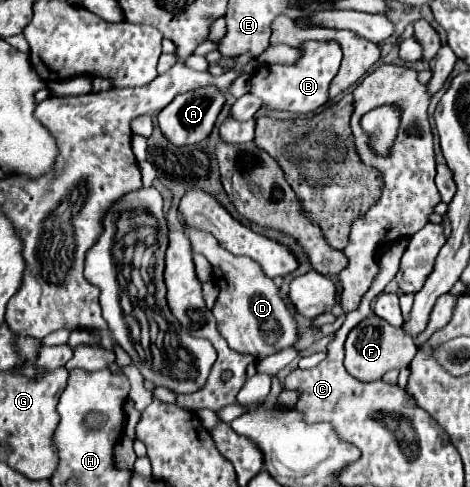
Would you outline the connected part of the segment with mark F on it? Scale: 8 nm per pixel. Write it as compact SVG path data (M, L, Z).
M369 315L361 321L345 341L345 369L359 381L381 379L389 369L407 367L417 353L415 337L407 335L403 329L395 329L377 315Z

